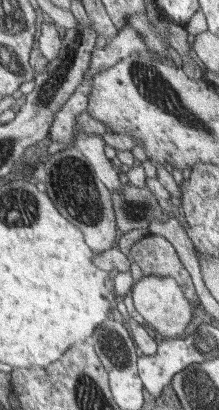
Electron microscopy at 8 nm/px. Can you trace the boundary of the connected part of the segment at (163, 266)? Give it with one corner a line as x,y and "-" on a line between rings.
149,233
131,246
130,252
144,276
172,277
188,298
189,304
200,309
189,274
181,265
168,237

